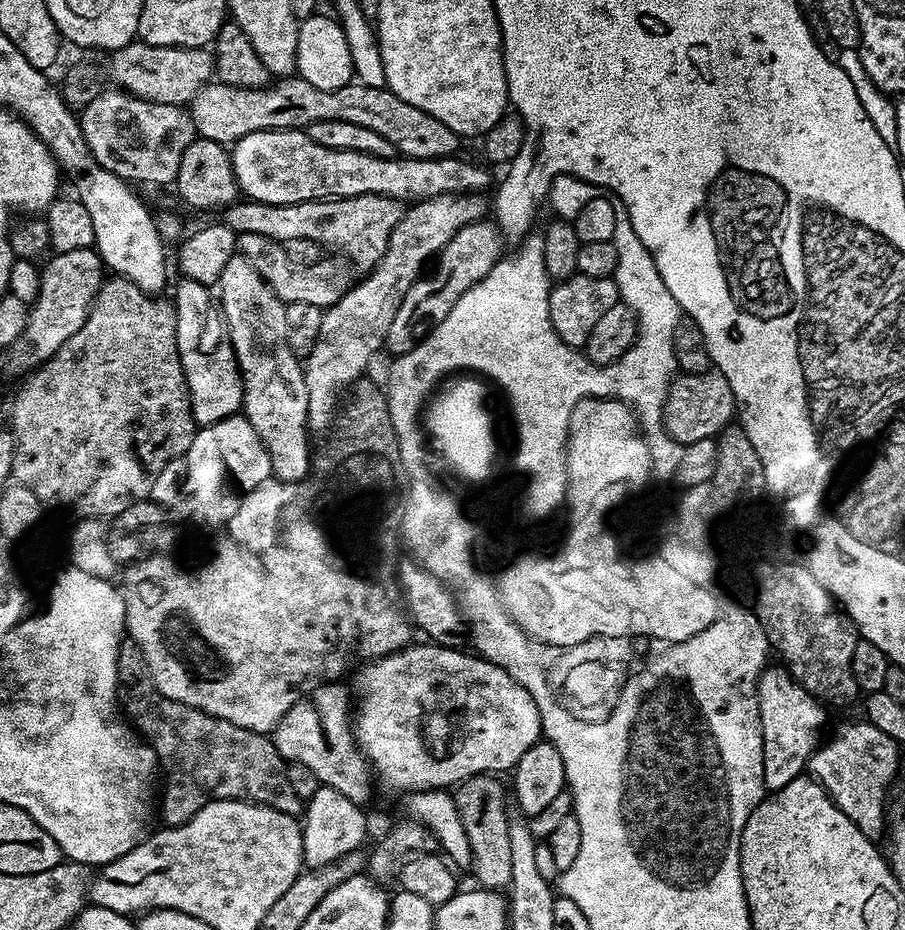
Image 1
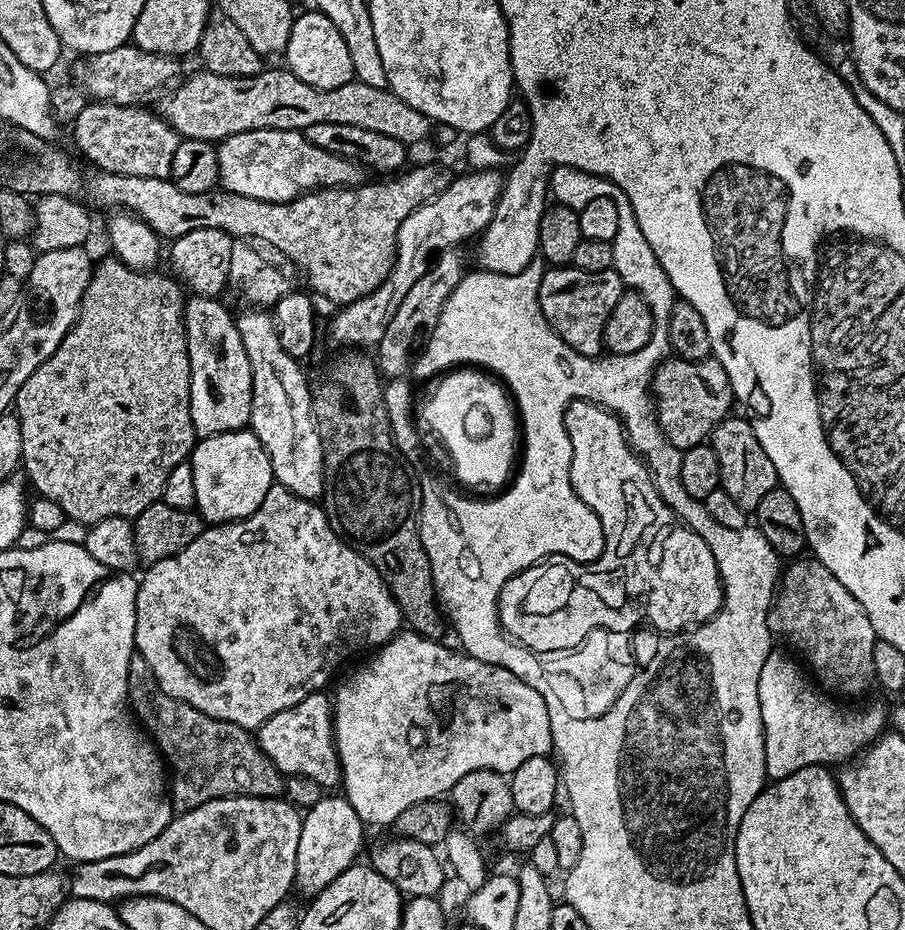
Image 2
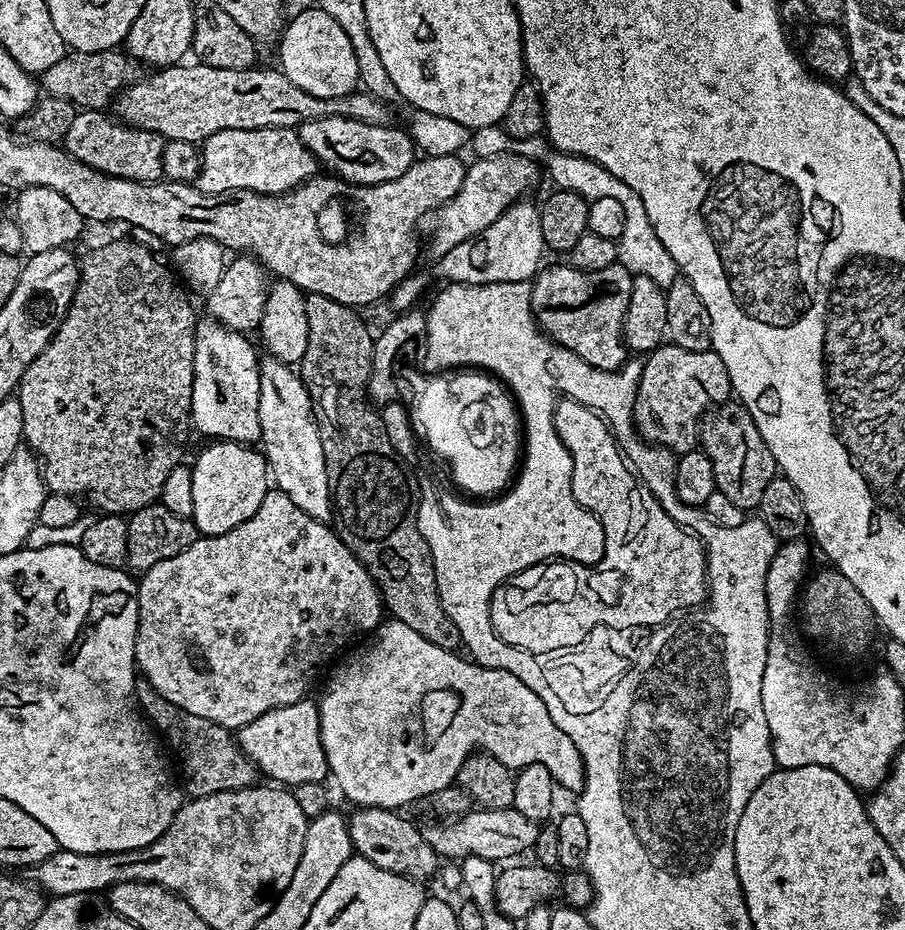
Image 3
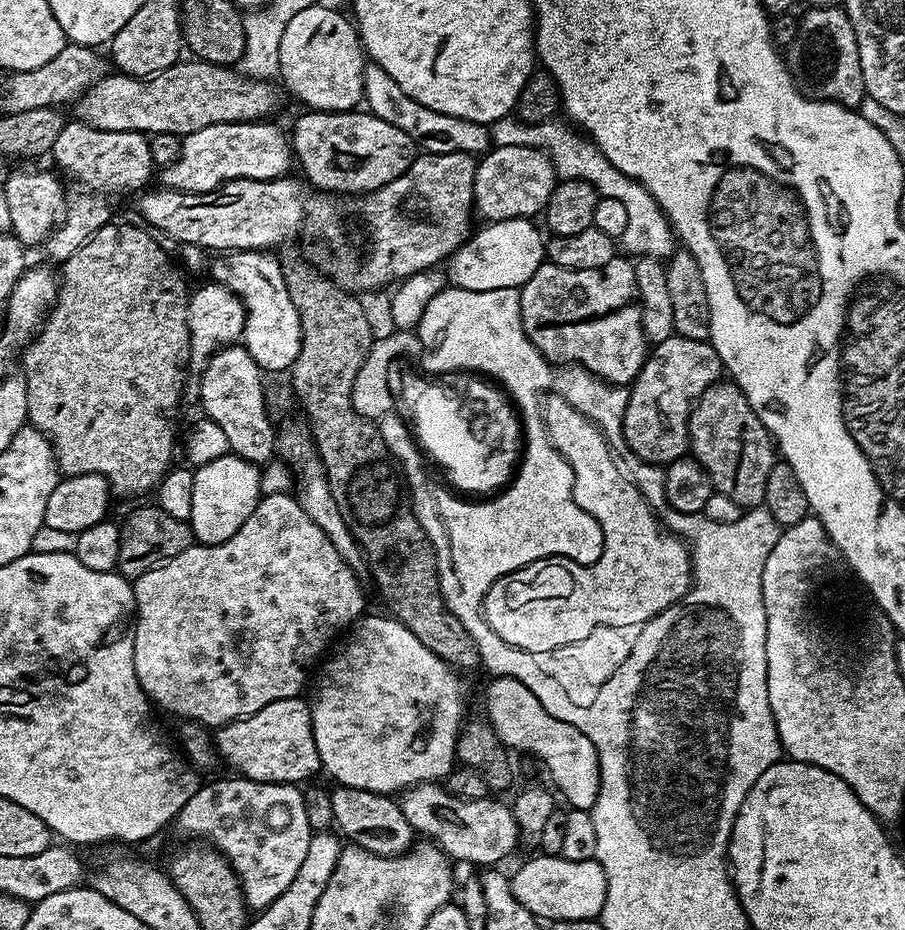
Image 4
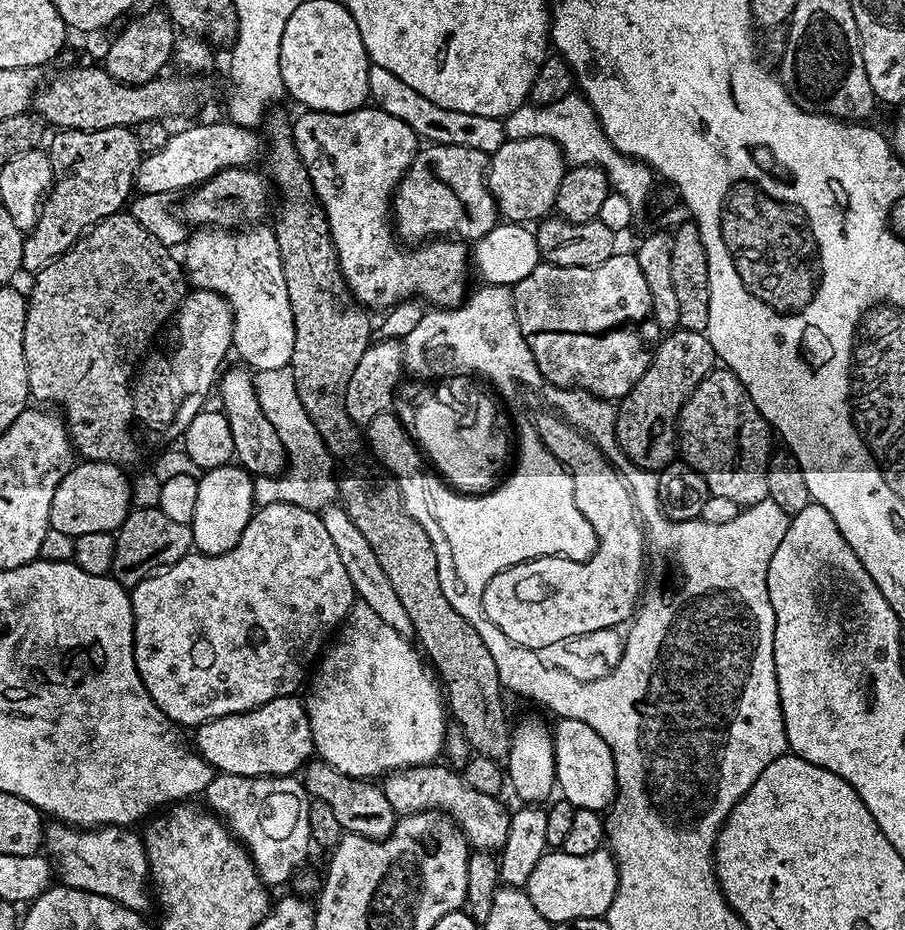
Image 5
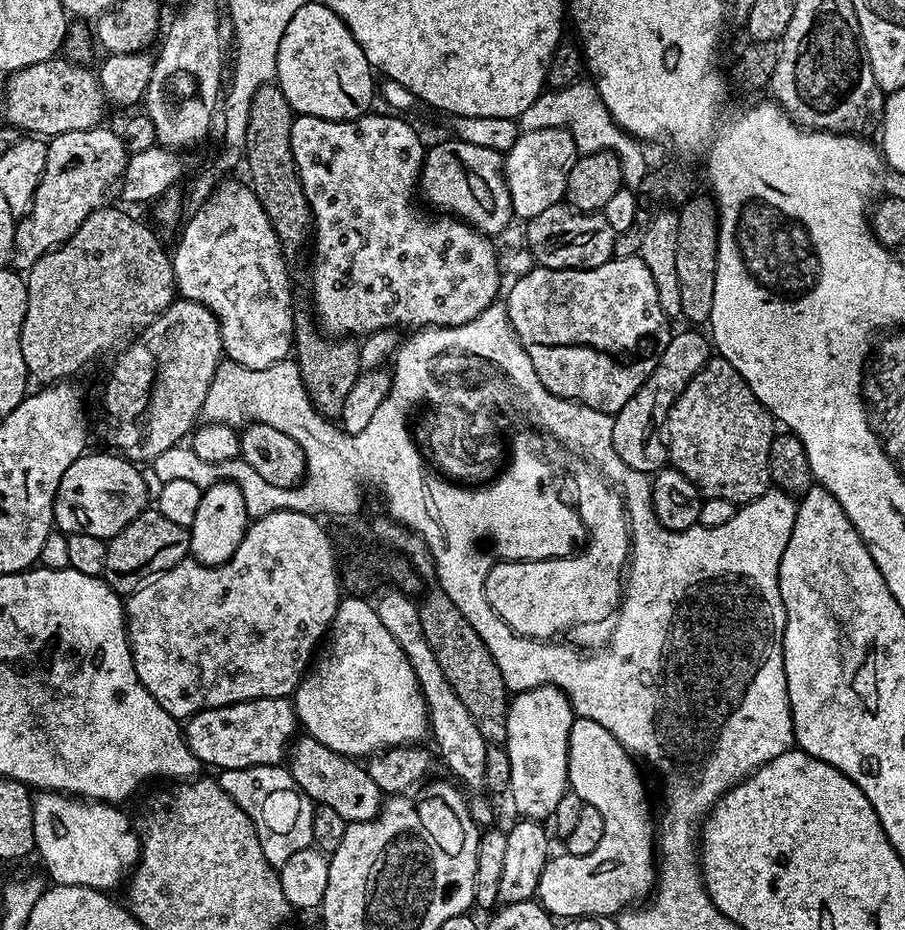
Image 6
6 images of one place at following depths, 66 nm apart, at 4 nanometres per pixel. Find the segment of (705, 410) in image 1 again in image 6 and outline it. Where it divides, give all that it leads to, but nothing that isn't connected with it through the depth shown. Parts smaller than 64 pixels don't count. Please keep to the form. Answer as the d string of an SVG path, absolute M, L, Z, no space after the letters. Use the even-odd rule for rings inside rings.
M688 330L692 332L677 331L670 338L670 342L659 352L656 365L646 378L646 382L633 394L630 402L622 406L620 412L615 413L613 422L614 450L626 466L634 470L642 470L655 474L669 463L668 445L666 443L665 428L668 422L668 411L674 402L686 390L686 386L704 369L710 359L710 340L703 331Z

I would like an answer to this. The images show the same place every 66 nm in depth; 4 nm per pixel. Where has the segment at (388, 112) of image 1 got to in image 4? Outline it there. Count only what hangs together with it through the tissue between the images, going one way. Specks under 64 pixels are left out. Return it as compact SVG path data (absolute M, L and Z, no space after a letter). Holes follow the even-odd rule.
M188 58L171 64L157 76L125 76L109 74L98 81L91 90L75 101L75 119L98 130L115 132L143 132L145 134L174 134L181 138L215 124L240 124L243 120L263 121L276 108L276 84L267 80L253 80L241 75L235 67L207 64L204 60Z

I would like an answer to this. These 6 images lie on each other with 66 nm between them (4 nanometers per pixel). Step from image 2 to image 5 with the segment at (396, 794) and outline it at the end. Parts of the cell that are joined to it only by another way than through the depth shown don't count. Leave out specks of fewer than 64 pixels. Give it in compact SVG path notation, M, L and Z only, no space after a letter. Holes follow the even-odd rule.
M359 602L352 605L352 609L335 633L331 644L327 651L319 657L318 663L307 681L306 691L302 696L304 709L310 722L310 734L312 735L315 755L319 759L325 760L330 766L334 766L334 770L338 770L347 776L361 778L380 778L398 768L413 768L419 764L431 764L439 761L444 752L444 738L448 735L450 720L446 715L446 696L442 691L441 681L438 679L437 673L426 663L421 649L409 637L398 634L398 630L394 630L394 626L386 626L386 622L382 622L382 618L378 618L378 614L374 614L374 610L370 610L370 606ZM560 718L556 729L551 729L551 744L553 756L556 759L556 782L558 792L565 800L569 800L573 808L589 808L595 812L603 813L616 796L616 771L614 758L610 746L602 742L602 738L586 722L578 722L567 718Z

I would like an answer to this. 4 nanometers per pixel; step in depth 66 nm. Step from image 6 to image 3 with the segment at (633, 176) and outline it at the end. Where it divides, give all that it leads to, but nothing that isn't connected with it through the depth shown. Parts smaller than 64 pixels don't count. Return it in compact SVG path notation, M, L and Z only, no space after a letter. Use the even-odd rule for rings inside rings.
M495 123L475 129L471 133L470 148L475 152L473 155L479 159L498 155L515 155L530 157L537 162L542 160L542 166L547 177L549 174L551 180L555 183L553 185L557 189L570 190L589 202L598 198L615 198L618 202L622 202L622 210L626 210L626 226L623 227L616 245L619 264L627 272L650 278L659 288L667 290L678 279L678 269L674 260L670 258L666 246L662 246L650 218L646 218L646 210L642 206L638 194L634 194L634 190L630 190L630 186L626 186L621 179L610 174L600 163L578 155L570 155L568 152L549 149L549 146L543 135L534 138L514 139L514 137L506 134L501 125ZM545 149L548 152L543 160L541 157Z

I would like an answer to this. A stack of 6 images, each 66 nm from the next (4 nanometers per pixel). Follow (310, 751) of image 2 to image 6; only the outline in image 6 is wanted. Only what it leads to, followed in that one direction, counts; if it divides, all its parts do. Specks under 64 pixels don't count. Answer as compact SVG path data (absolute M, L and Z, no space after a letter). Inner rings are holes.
M279 696L203 708L187 717L183 729L190 750L201 765L223 770L280 764L298 732L296 706L289 697Z

